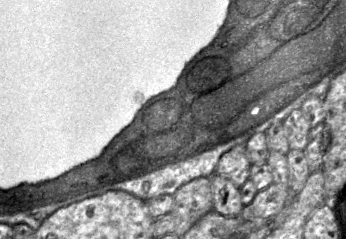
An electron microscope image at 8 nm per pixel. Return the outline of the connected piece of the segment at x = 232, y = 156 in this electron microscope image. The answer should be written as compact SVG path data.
M238 145L221 156L215 174L232 181L240 188L250 179L251 166L246 145Z

